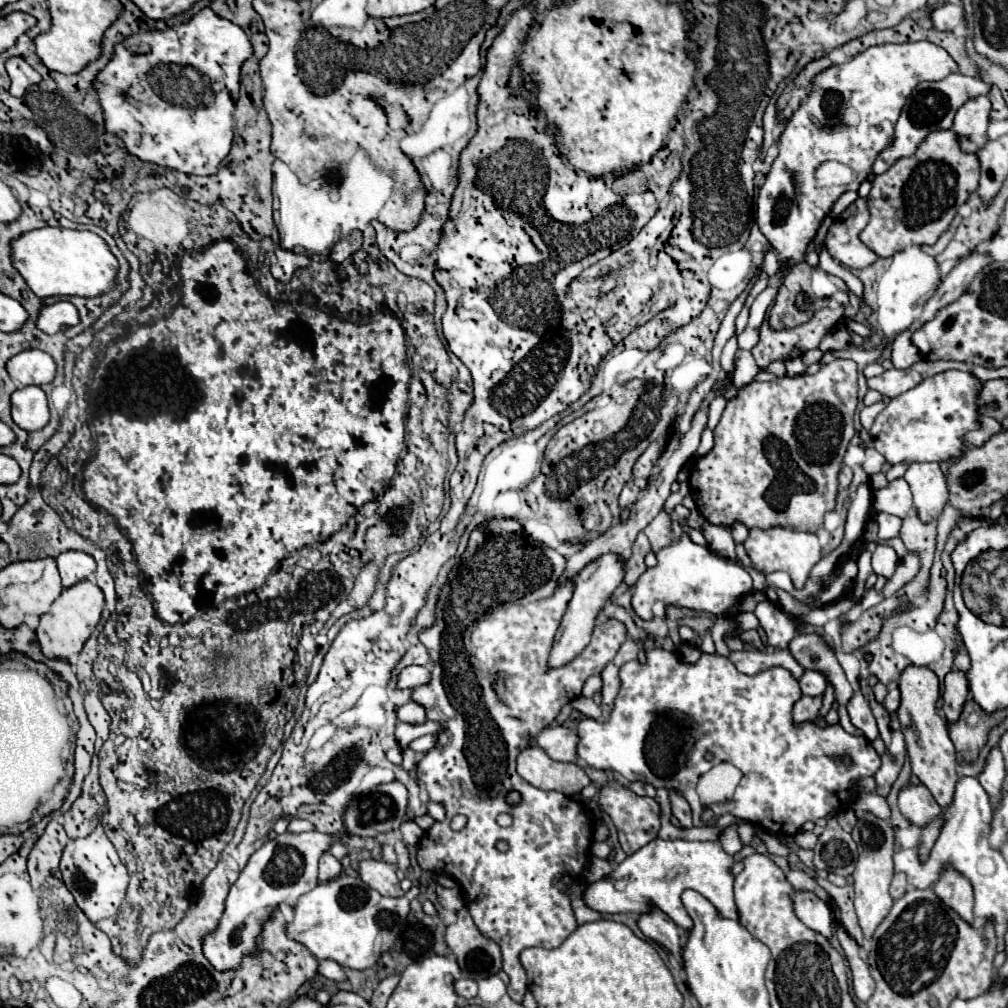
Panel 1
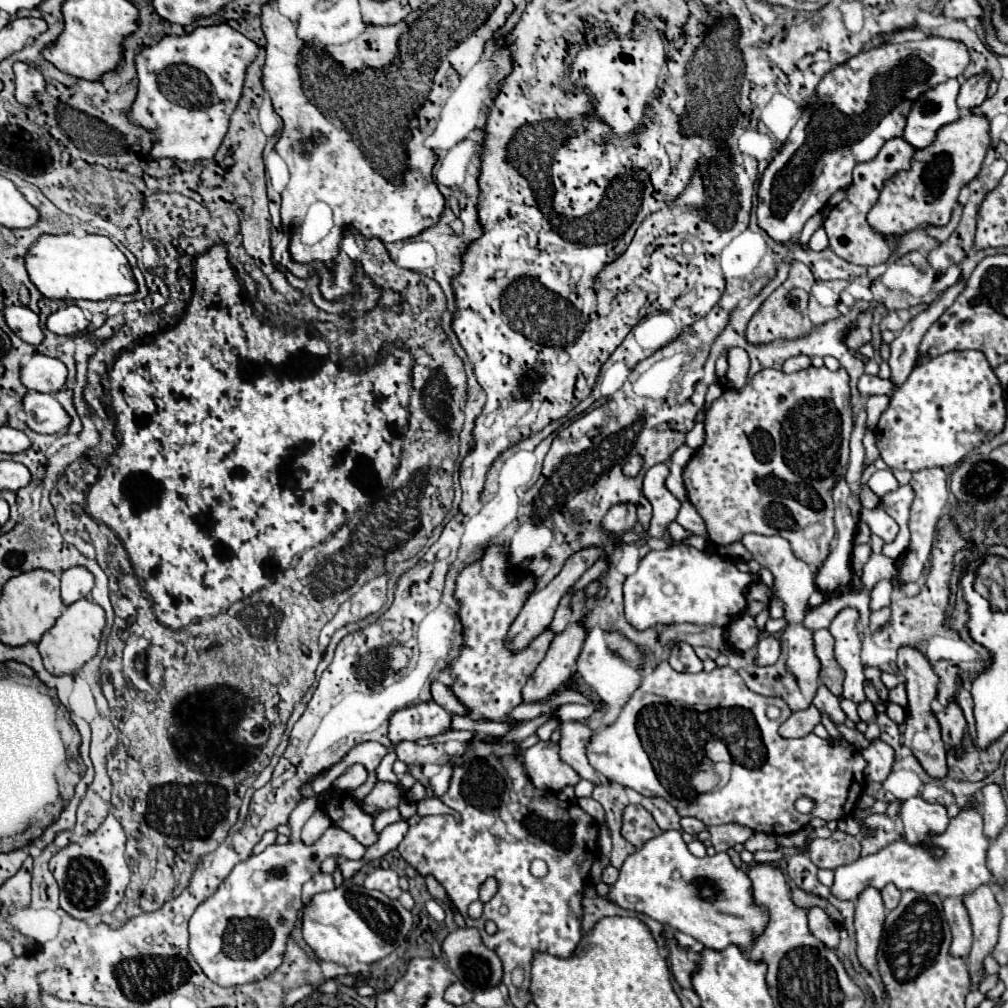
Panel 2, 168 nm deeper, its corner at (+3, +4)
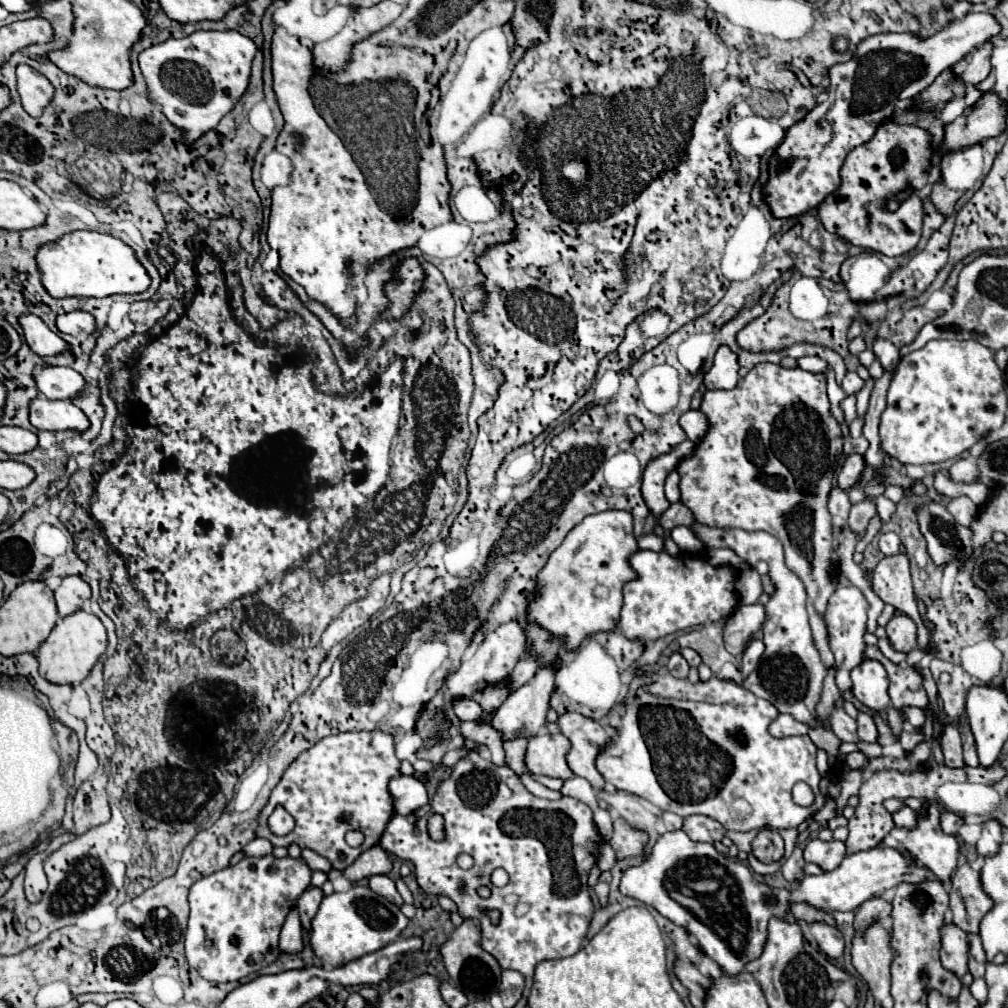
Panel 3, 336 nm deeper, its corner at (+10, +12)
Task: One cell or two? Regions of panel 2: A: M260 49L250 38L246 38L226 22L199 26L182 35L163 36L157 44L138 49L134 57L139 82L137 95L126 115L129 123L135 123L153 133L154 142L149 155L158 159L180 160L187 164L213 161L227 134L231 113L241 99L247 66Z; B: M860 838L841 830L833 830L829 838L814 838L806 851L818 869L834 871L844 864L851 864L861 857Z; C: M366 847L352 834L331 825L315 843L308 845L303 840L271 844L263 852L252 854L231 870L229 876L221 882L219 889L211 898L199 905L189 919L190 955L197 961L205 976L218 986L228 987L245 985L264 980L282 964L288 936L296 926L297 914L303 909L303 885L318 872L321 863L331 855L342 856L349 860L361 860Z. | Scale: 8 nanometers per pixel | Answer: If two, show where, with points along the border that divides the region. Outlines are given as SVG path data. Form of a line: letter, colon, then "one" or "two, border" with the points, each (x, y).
A: one
B: one
C: one

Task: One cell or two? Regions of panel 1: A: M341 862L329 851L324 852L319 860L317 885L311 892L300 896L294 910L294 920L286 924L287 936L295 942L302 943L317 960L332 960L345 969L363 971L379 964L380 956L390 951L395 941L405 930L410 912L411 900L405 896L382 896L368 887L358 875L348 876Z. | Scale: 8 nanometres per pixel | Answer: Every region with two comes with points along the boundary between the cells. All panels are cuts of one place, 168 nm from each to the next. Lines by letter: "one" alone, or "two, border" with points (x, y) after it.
A: two, border (345, 871), (332, 879), (317, 883)

